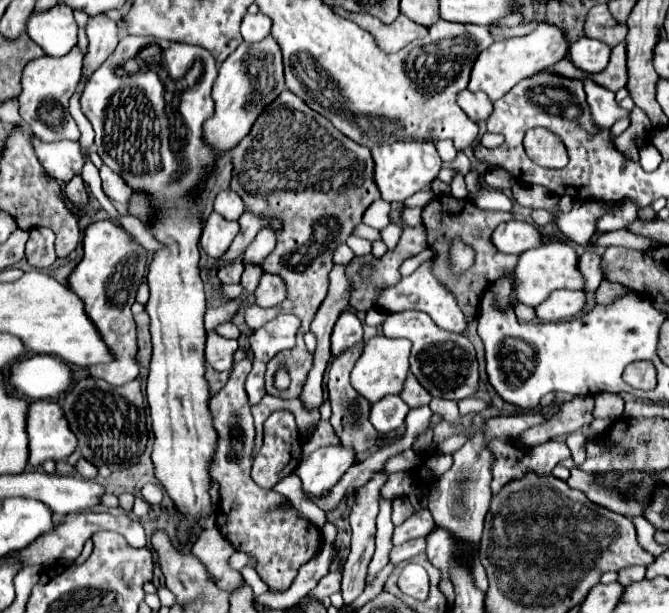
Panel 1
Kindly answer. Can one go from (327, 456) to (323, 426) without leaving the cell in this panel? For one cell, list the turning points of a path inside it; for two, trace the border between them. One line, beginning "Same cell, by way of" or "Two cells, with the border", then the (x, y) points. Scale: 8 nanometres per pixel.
Two cells, with the border (301, 458), (307, 459), (308, 457), (310, 457), (312, 453), (314, 453), (314, 451), (317, 451), (319, 448), (322, 447), (341, 446)

